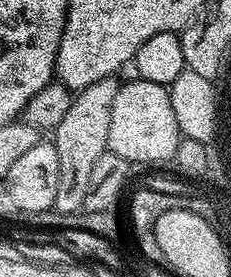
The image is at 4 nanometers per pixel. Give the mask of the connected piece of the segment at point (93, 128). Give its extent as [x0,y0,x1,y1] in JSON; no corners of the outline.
[51,76,122,213]

